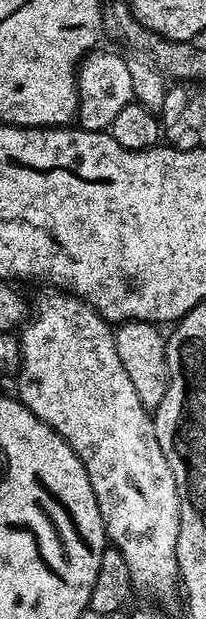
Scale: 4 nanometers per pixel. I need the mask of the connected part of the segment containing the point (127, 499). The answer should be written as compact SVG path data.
M47 291L47 294L36 303L35 318L30 321L31 318L22 326L21 332L18 334L19 350L23 356L17 374L17 380L19 380L18 400L22 401L26 409L33 411L33 415L37 415L37 419L44 421L53 431L57 431L57 435L61 435L61 439L65 439L65 443L69 443L69 447L81 459L81 463L89 475L89 483L93 487L93 495L97 499L97 507L101 511L101 519L107 530L108 542L114 548L119 549L121 555L124 556L126 566L129 567L132 590L136 594L159 593L160 599L167 601L174 595L175 588L178 590L181 585L179 564L177 563L177 535L179 534L177 483L173 479L173 471L169 471L169 463L161 451L161 443L157 443L155 422L152 414L141 403L141 399L137 399L137 390L133 388L133 382L129 380L125 367L121 367L121 358L117 355L115 334L112 326L104 321L90 305L80 301L78 297L73 297L70 293L62 291Z

